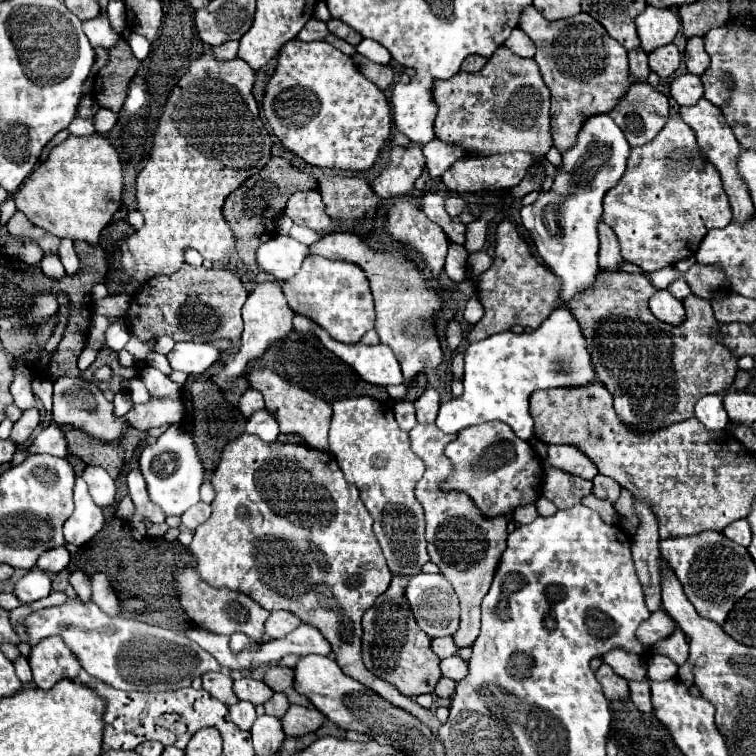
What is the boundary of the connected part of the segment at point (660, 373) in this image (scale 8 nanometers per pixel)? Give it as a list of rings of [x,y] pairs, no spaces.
[[[599,270],[595,284],[591,288],[585,288],[581,294],[575,294],[575,298],[569,302],[569,310],[579,322],[581,332],[587,340],[587,350],[591,354],[597,380],[603,382],[605,388],[613,394],[619,418],[637,430],[653,432],[657,428],[689,420],[695,414],[693,408],[701,396],[727,390],[737,374],[737,358],[729,354],[729,350],[717,340],[713,332],[719,322],[713,318],[709,300],[689,296],[683,302],[687,310],[687,320],[679,326],[655,320],[648,301],[657,292],[657,288],[646,277],[648,276],[643,272],[627,274],[621,270]]]

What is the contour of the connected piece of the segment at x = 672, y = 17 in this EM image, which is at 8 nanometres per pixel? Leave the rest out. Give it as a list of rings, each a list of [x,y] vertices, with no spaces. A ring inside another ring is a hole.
[[[647,6],[645,12],[637,16],[635,24],[641,48],[647,54],[659,46],[671,44],[679,30],[677,14],[673,14],[673,10],[669,8],[655,8],[655,6]]]

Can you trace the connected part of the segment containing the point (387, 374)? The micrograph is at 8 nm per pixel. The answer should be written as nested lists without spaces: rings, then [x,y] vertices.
[[[315,324],[315,336],[321,340],[321,344],[327,350],[337,354],[343,362],[347,362],[365,382],[375,384],[375,386],[391,386],[391,384],[403,382],[401,366],[389,346],[385,346],[385,344],[365,346],[361,342],[341,344],[341,342],[335,342],[317,324]]]

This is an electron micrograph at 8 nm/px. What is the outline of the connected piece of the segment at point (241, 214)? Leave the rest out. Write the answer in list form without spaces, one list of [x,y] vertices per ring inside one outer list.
[[[273,156],[259,174],[251,176],[245,184],[241,184],[235,192],[229,194],[229,198],[225,200],[225,206],[223,206],[223,216],[229,222],[229,226],[233,228],[235,250],[239,254],[239,260],[245,264],[245,268],[233,270],[241,278],[243,284],[251,282],[259,272],[263,272],[255,258],[257,248],[261,246],[261,242],[267,242],[269,238],[273,238],[277,234],[275,218],[285,210],[289,196],[295,192],[313,190],[313,188],[315,188],[315,180],[309,174],[301,172],[299,168],[293,168],[285,158]]]

